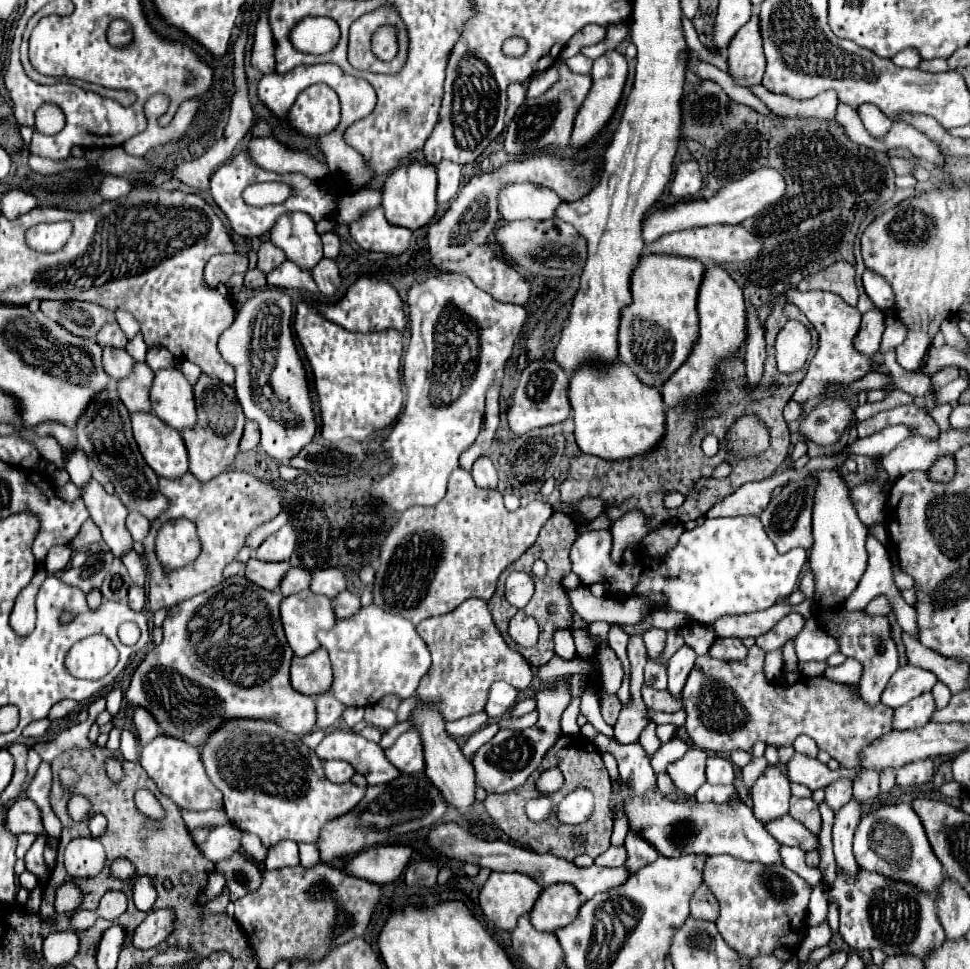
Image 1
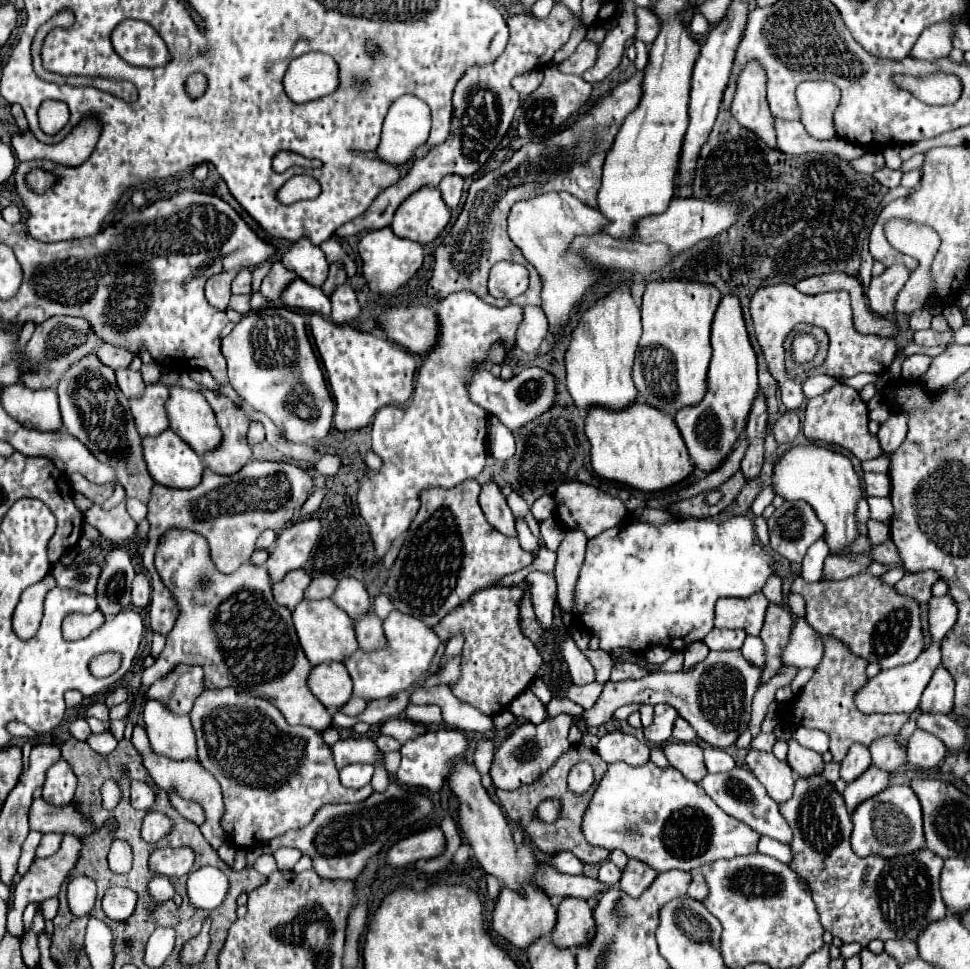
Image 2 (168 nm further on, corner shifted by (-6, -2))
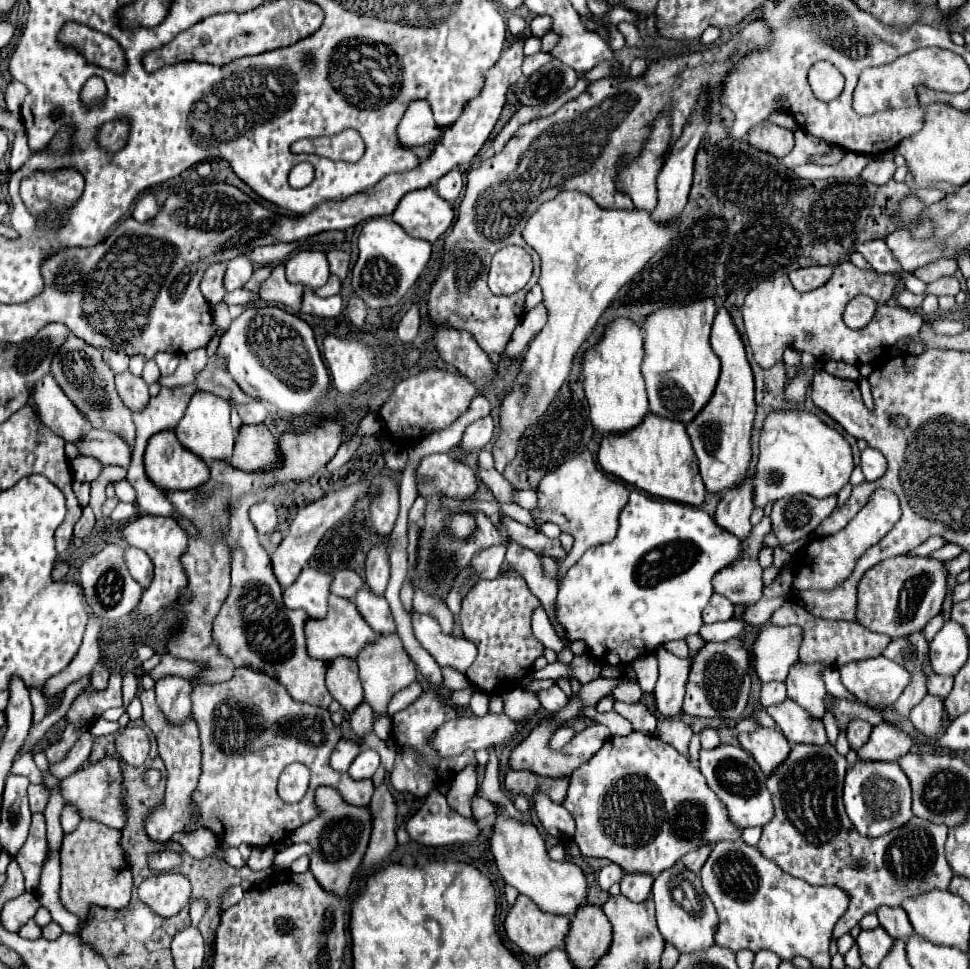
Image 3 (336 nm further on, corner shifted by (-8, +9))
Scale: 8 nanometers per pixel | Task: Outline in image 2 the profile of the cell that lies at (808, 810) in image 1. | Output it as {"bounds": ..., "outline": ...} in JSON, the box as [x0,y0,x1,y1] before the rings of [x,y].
{"bounds":[779,775,947,947],"outline":[[[823,775],[813,777],[797,777],[793,797],[779,805],[781,815],[793,829],[793,841],[789,843],[793,859],[791,867],[795,873],[807,881],[813,901],[817,903],[823,927],[833,935],[839,937],[843,943],[861,943],[867,947],[871,939],[917,939],[917,935],[933,921],[939,921],[947,915],[945,903],[939,891],[939,873],[943,867],[943,859],[929,849],[919,849],[917,853],[909,853],[907,857],[857,857],[849,845],[851,835],[851,817],[845,809],[843,795],[829,783]]]}

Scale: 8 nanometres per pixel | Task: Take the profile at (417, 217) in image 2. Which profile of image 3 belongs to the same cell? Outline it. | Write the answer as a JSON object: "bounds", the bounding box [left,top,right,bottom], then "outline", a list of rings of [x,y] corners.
{"bounds":[391,186,453,242],"outline":[[[433,186],[405,194],[391,218],[411,236],[435,242],[453,224],[453,208]]]}

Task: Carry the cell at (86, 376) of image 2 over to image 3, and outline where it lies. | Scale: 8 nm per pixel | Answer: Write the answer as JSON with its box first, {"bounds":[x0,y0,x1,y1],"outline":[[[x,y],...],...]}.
{"bounds":[51,336,135,448],"outline":[[[71,336],[67,338],[65,346],[59,348],[59,354],[53,358],[51,372],[57,384],[61,386],[61,390],[67,394],[67,398],[89,420],[91,428],[119,434],[129,444],[129,448],[135,446],[135,426],[131,420],[131,410],[119,398],[115,380],[113,380],[113,370],[105,364],[99,348],[89,346],[85,340],[77,336]]]}

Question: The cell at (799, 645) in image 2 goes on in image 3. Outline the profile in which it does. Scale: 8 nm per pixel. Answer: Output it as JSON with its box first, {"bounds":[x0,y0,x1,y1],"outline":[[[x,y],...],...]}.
{"bounds":[751,626,803,683],"outline":[[[767,626],[751,650],[751,662],[762,683],[787,678],[789,668],[799,660],[803,630],[799,626]]]}

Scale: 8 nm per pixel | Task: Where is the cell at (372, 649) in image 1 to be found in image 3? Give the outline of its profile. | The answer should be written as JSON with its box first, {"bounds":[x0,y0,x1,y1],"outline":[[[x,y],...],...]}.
{"bounds":[411,612,477,672],"outline":[[[411,612],[411,622],[415,638],[439,662],[439,666],[453,666],[465,672],[473,664],[477,656],[475,644],[465,638],[453,638],[449,634],[443,634],[435,616]]]}

